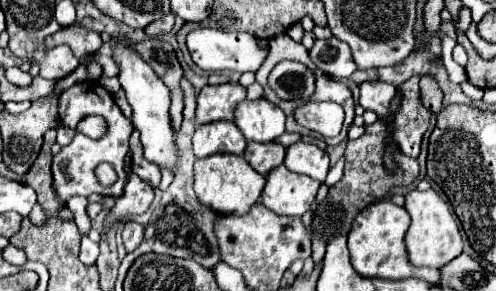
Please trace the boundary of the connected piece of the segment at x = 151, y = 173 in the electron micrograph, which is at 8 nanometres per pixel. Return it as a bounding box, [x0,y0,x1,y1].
[131,129,161,189]

